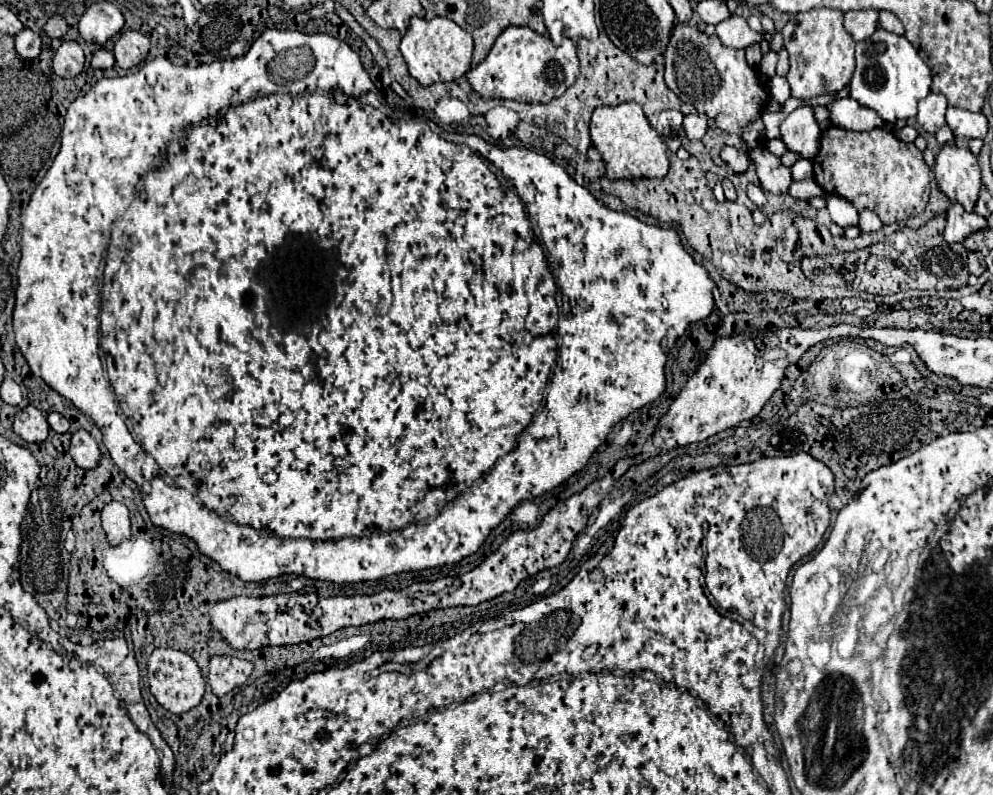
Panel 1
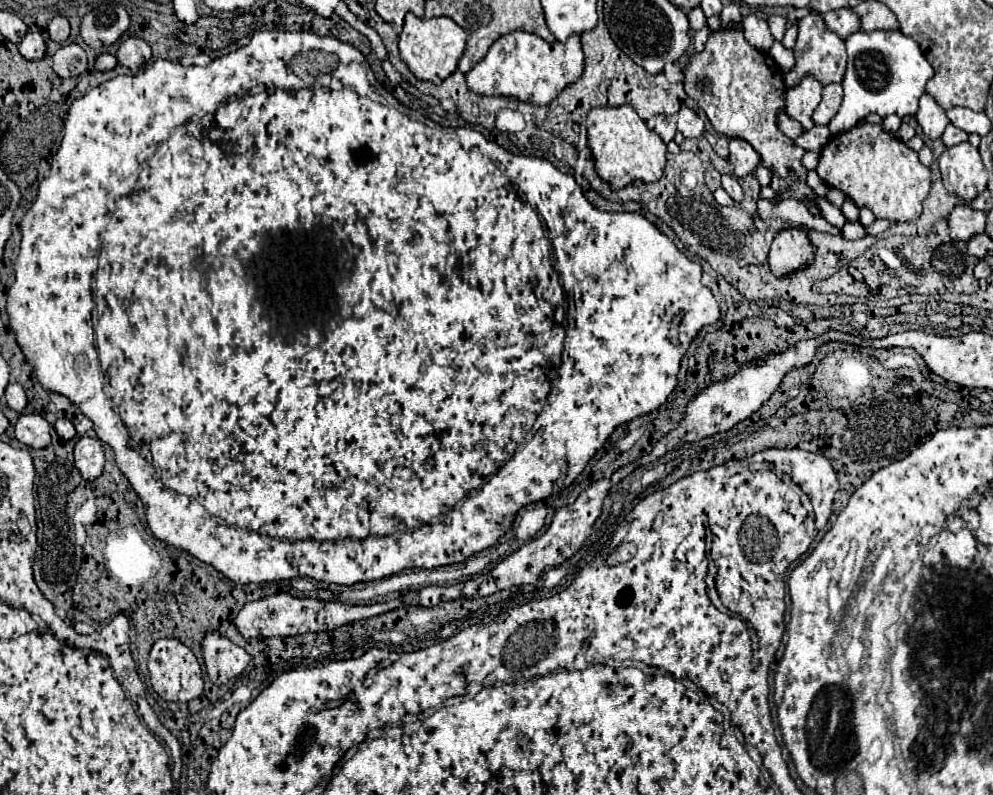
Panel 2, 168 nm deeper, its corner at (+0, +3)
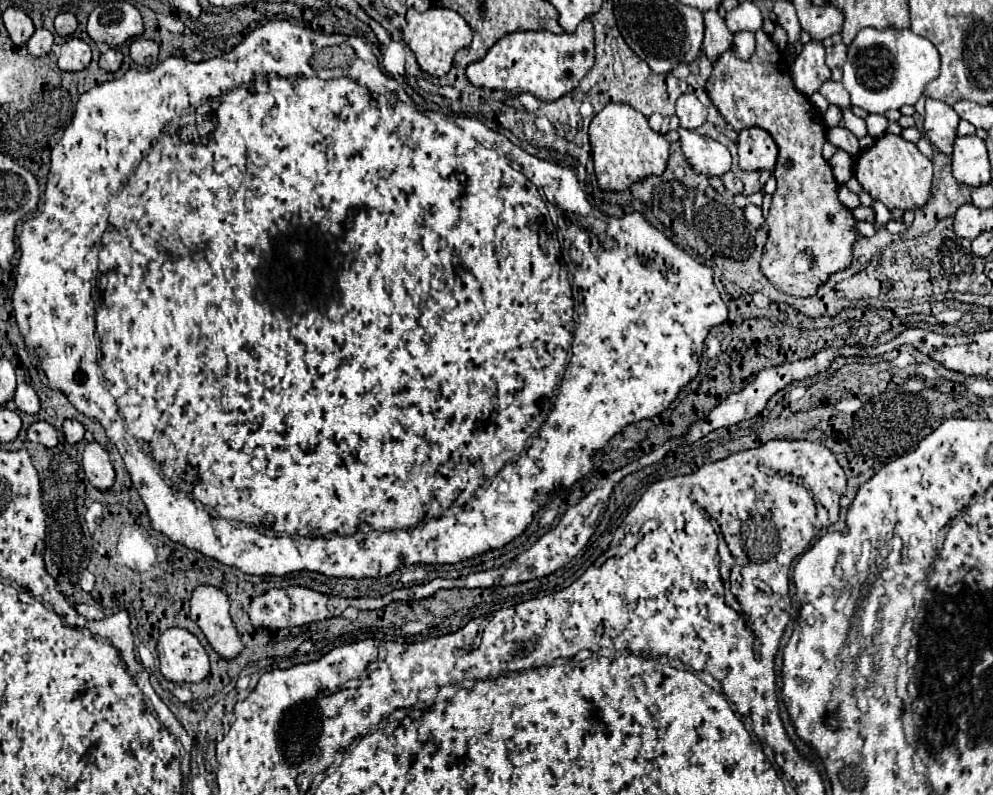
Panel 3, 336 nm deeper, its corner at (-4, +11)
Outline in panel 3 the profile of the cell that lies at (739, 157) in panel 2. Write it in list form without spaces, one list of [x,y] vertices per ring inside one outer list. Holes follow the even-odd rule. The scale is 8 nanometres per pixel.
[[[762,128],[742,130],[738,136],[740,168],[746,172],[768,170],[772,172],[778,158],[778,146],[774,138]]]

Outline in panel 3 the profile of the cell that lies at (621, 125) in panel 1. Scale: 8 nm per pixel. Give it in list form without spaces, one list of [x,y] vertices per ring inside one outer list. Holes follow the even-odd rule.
[[[608,104],[590,122],[588,128],[592,160],[598,178],[598,186],[604,192],[628,190],[634,182],[646,176],[660,176],[668,162],[668,140],[648,126],[644,114],[636,112],[628,104]]]

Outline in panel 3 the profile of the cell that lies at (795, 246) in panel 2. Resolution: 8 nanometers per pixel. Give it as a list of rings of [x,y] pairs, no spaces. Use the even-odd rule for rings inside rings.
[[[756,32],[756,52],[750,60],[740,60],[732,54],[732,50],[724,52],[718,62],[714,64],[712,76],[706,84],[706,92],[718,112],[726,118],[726,122],[736,130],[760,126],[768,130],[774,138],[774,142],[780,148],[778,162],[774,168],[774,176],[778,182],[778,188],[772,198],[770,214],[766,218],[768,224],[768,240],[762,252],[760,270],[762,274],[784,294],[790,296],[814,296],[820,284],[824,284],[832,274],[846,270],[852,262],[852,246],[858,238],[856,232],[856,218],[852,216],[852,210],[846,208],[838,200],[840,184],[834,178],[830,162],[822,156],[822,146],[828,138],[828,128],[824,126],[824,120],[820,112],[814,108],[814,104],[794,88],[794,82],[790,78],[790,70],[786,64],[784,54],[776,48],[772,38],[764,32]]]

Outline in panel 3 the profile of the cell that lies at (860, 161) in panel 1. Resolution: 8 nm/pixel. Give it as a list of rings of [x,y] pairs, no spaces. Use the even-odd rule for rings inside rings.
[[[884,134],[874,142],[874,146],[860,152],[854,162],[854,176],[864,190],[874,200],[880,200],[886,208],[918,210],[926,204],[932,190],[932,162],[920,154],[916,144],[894,134]]]

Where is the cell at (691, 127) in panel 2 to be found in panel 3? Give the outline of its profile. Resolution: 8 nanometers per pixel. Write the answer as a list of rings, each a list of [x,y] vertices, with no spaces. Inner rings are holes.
[[[682,94],[676,100],[676,116],[680,118],[680,126],[688,130],[696,130],[706,122],[708,110],[694,94]]]

